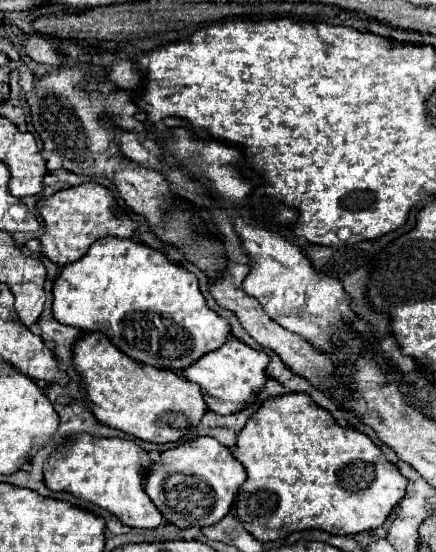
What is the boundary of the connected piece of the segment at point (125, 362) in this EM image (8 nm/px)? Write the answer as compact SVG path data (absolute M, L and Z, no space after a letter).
M103 332L81 336L73 346L73 362L85 380L89 408L95 412L97 420L135 438L153 444L179 442L207 412L199 384L193 384L175 372L131 360L127 354L119 352Z

